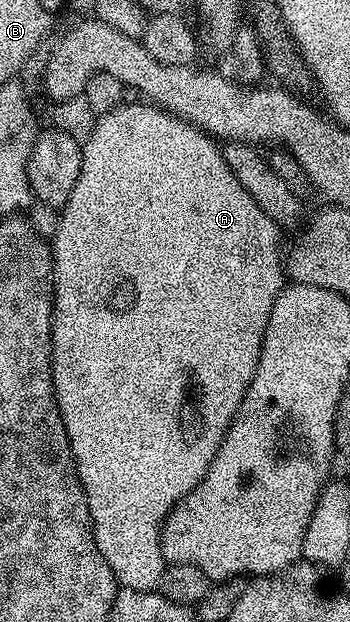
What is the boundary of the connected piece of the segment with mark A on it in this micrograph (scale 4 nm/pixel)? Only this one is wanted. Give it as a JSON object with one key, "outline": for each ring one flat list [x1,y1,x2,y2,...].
{"outline":[[124,103,122,106,114,108,111,112,102,113,96,119,91,136,82,145,83,161,81,162,81,174,77,178,77,186,73,186,73,194,69,194,69,202,59,213,57,234,50,241,52,295,51,381,55,387,55,401,59,407,59,413,63,419,67,437,69,438,71,453,75,459,75,469,79,475,81,486,85,490,85,498,87,499,89,514,91,515,91,528,95,531,97,550,101,550,101,558,105,558,105,562,109,562,109,570,113,570,116,581,122,587,149,592,158,589,159,579,165,567,165,561,161,554,161,538,159,537,165,518,171,513,176,502,181,498,185,498,185,494,192,492,201,482,201,478,205,478,205,474,209,470,209,466,213,462,217,450,223,445,225,434,229,430,229,426,233,422,233,418,245,398,245,390,249,390,249,382,253,382,253,374,255,373,255,367,261,354,261,346,263,345,263,335,269,326,269,314,277,302,279,293,285,287,285,252,284,249,279,249,279,235,281,235,279,225,275,223,275,219,272,216,265,214,265,210,261,210,261,206,257,206,257,202,251,197,249,190,245,190,245,186,241,186,241,182,225,162,222,147,208,133,200,131,198,128,188,124,186,120,180,120,179,117,172,116,170,112,158,106,152,106,150,103,139,103,143,104]]}

